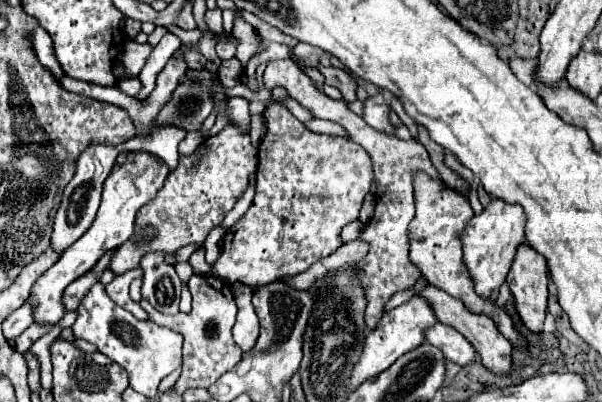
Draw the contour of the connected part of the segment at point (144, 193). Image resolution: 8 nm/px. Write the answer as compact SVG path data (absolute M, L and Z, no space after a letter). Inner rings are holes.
M143 151L129 153L123 165L113 167L113 171L109 173L109 177L103 183L103 199L101 199L93 225L33 285L31 295L29 295L29 305L33 307L35 323L39 323L39 325L57 323L63 317L61 295L63 295L65 287L69 283L73 283L75 279L79 279L81 275L85 275L87 271L91 271L107 251L115 251L125 241L131 239L131 235L135 231L135 213L157 195L157 191L163 187L165 177L167 177L167 165L163 163L163 159L159 159L153 153L143 153Z

